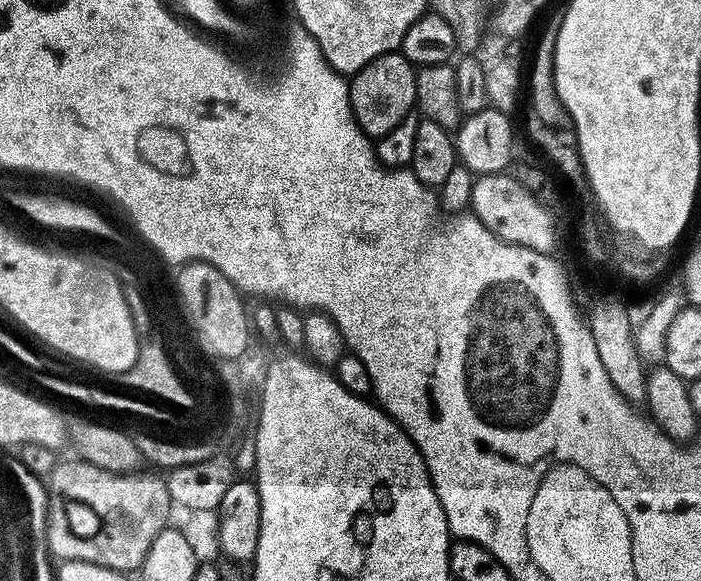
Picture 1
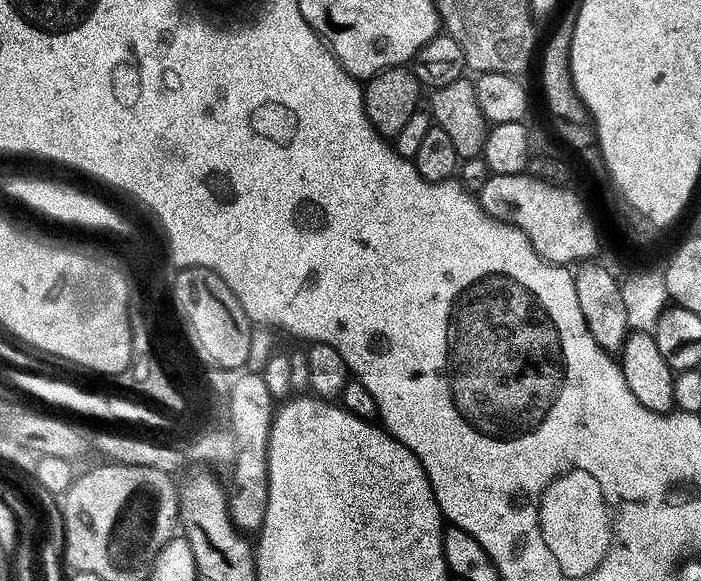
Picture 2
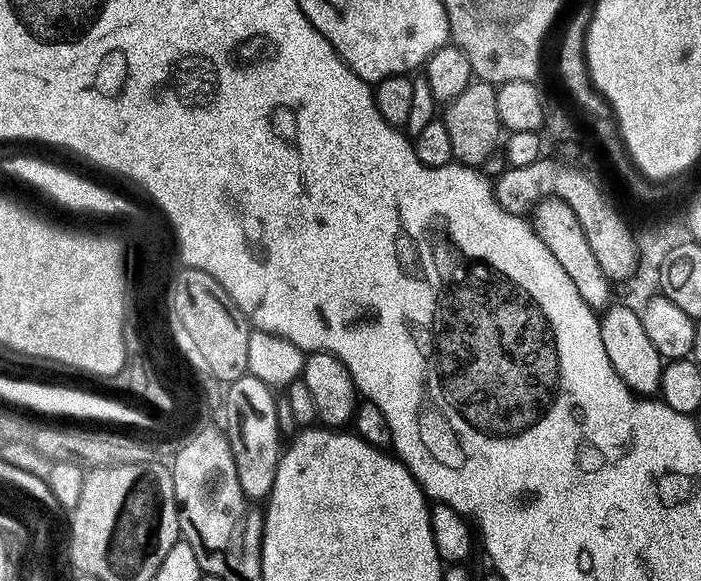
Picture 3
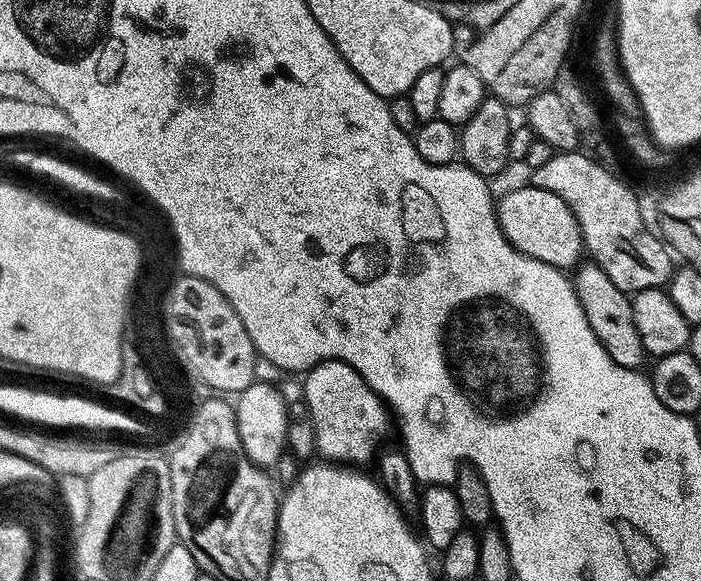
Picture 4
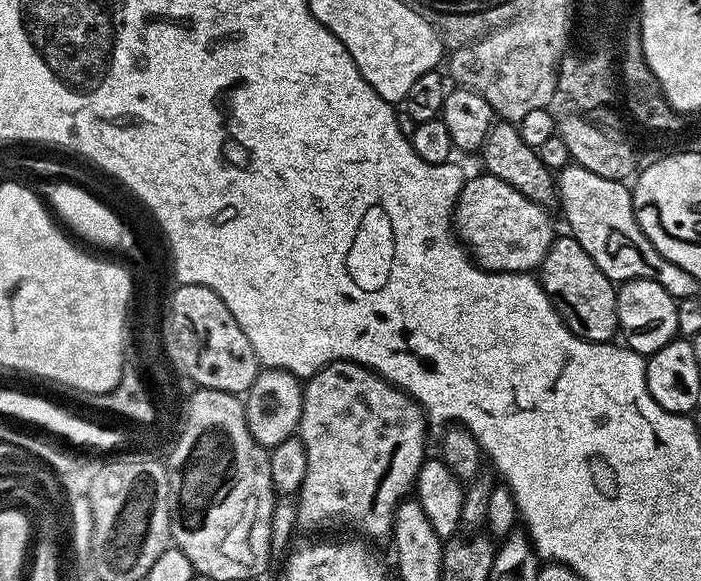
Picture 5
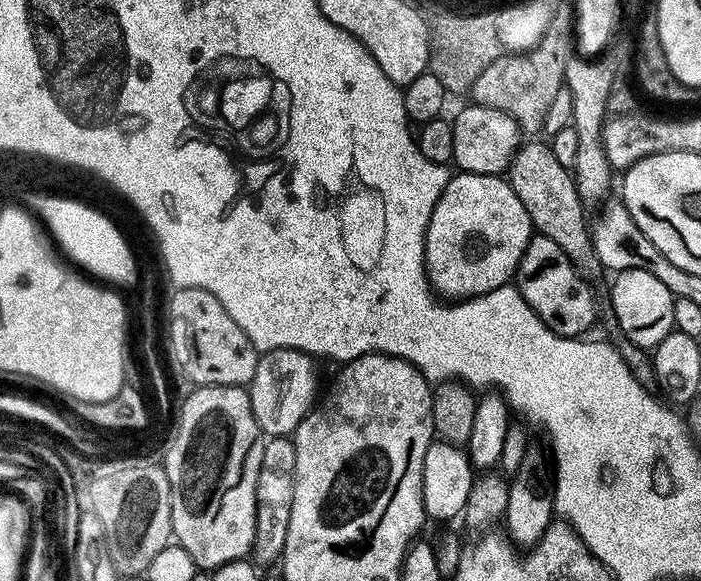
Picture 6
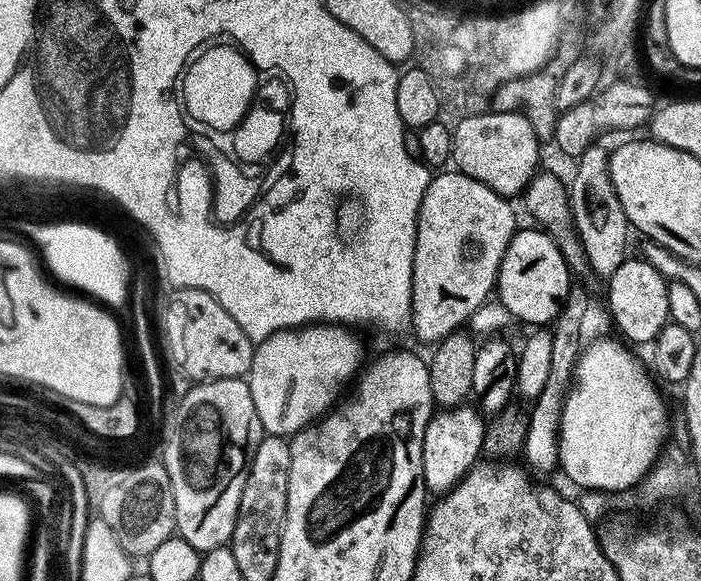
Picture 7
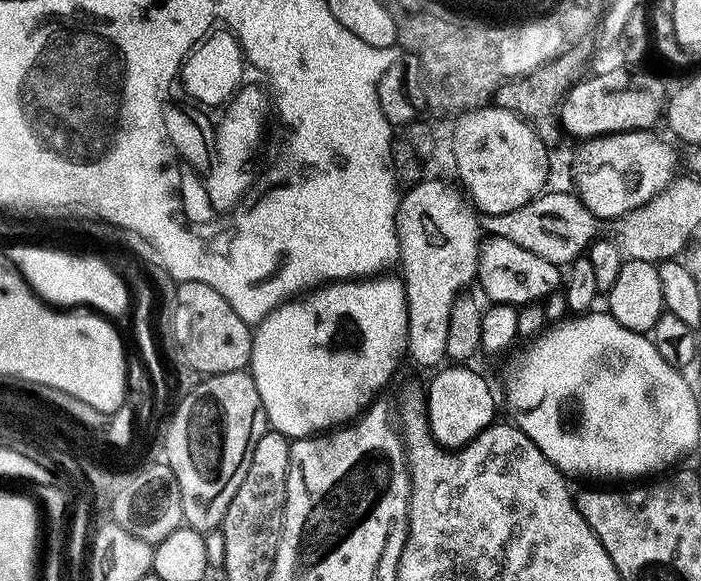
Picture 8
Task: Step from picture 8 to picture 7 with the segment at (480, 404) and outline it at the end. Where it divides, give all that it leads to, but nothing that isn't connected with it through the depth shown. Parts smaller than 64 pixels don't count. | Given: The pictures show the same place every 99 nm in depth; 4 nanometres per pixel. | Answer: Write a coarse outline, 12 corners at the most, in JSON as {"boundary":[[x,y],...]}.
{"boundary":[[475,407],[433,411],[422,438],[424,487],[443,494],[481,459]]}

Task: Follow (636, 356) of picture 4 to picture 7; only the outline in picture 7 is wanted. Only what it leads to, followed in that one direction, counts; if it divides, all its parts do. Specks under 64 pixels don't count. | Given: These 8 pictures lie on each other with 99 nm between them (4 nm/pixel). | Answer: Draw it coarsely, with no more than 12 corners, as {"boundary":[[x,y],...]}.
{"boundary":[[521,227],[494,296],[513,321],[552,326],[574,277],[556,241]]}

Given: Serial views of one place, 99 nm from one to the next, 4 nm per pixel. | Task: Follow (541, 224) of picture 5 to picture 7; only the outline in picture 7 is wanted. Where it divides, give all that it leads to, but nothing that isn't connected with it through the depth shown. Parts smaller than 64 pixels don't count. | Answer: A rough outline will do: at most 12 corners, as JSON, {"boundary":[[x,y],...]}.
{"boundary":[[459,170],[418,206],[411,331],[435,346],[493,295],[509,197]]}

